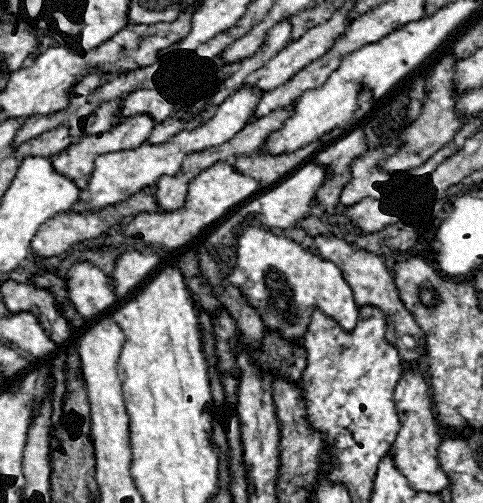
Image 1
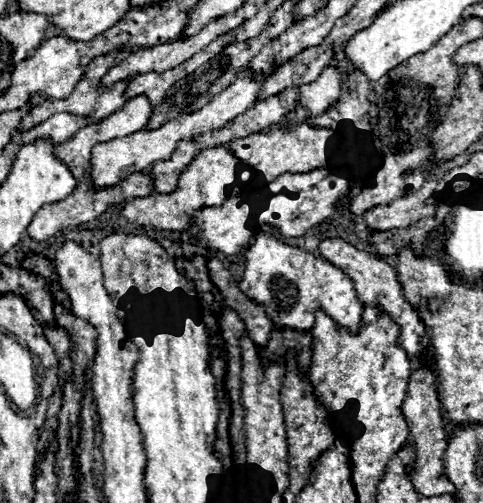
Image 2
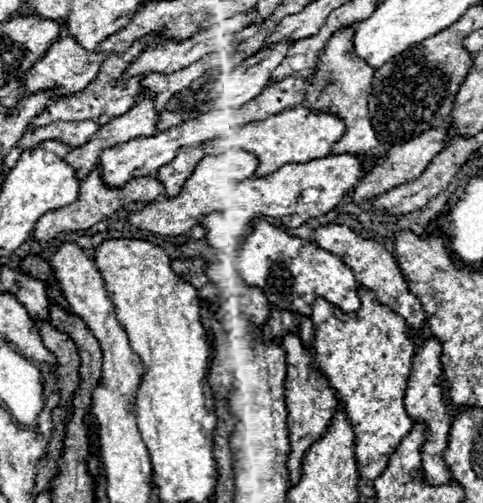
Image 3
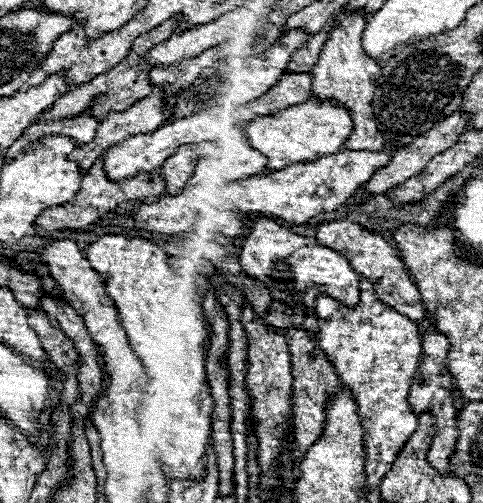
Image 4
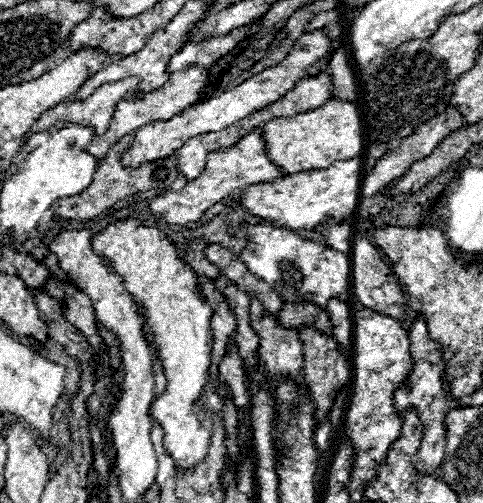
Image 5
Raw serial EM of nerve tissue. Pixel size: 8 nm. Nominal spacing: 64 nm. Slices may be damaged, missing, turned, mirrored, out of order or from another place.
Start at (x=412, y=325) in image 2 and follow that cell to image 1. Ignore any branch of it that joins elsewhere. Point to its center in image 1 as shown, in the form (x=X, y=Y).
(x=367, y=275)

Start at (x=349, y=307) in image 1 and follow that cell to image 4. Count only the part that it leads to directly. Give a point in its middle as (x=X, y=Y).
(x=295, y=269)

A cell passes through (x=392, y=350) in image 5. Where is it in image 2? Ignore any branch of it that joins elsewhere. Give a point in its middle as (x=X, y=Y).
(x=363, y=376)

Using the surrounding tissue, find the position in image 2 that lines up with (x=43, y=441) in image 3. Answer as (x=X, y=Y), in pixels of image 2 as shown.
(x=42, y=433)

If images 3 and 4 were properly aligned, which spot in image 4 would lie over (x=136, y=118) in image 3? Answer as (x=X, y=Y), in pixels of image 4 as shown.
(x=132, y=118)

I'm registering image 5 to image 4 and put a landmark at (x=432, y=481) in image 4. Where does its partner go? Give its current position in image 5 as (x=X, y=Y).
(x=417, y=489)

